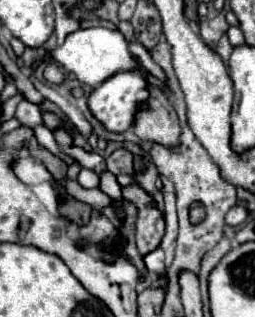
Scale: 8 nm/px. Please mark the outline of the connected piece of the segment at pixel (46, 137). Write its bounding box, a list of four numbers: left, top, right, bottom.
[33,125,73,163]

